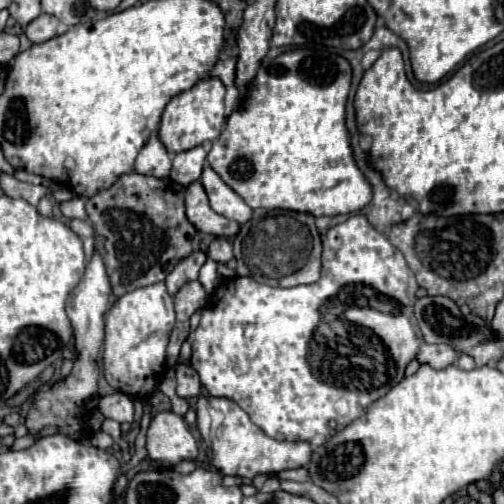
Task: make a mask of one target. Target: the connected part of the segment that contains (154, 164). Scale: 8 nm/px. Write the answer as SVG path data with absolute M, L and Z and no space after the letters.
M152 135L148 143L140 149L136 163L134 163L134 171L148 175L148 177L166 179L170 175L170 169L172 169L172 157L166 153L158 137Z

